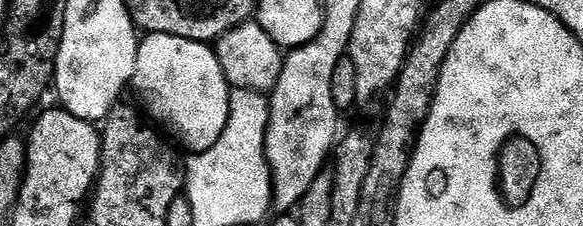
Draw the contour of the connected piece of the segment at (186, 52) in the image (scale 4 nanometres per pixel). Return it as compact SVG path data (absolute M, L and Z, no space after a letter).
M145 33L137 46L131 89L141 100L140 108L182 150L202 153L219 143L219 135L223 135L229 118L231 86L223 75L216 52L206 42L166 33Z

